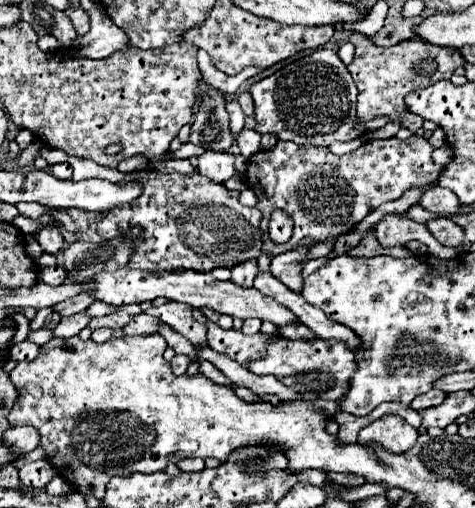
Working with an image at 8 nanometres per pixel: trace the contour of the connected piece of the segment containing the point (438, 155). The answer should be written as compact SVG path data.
M441 147L435 149L432 154L432 159L437 165L441 165L441 167L445 167L451 159L453 159L453 149L449 147Z

